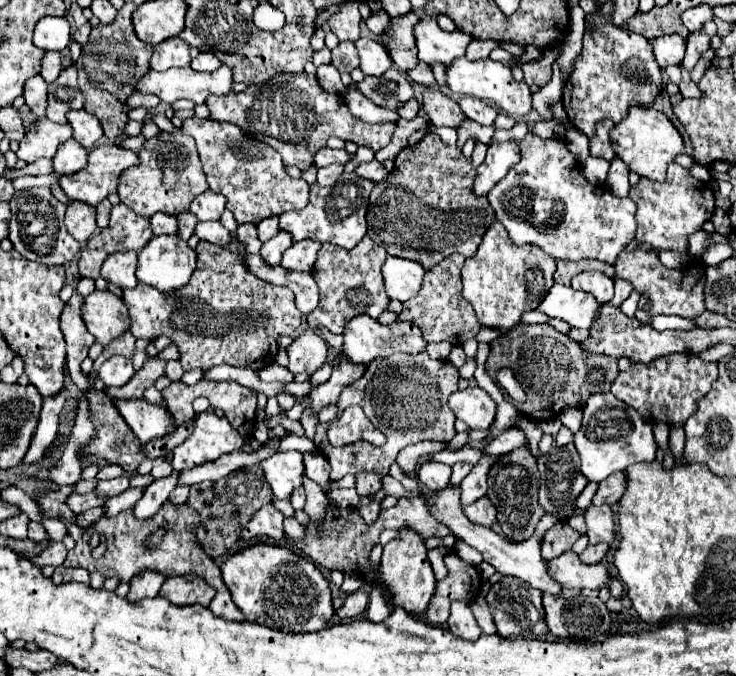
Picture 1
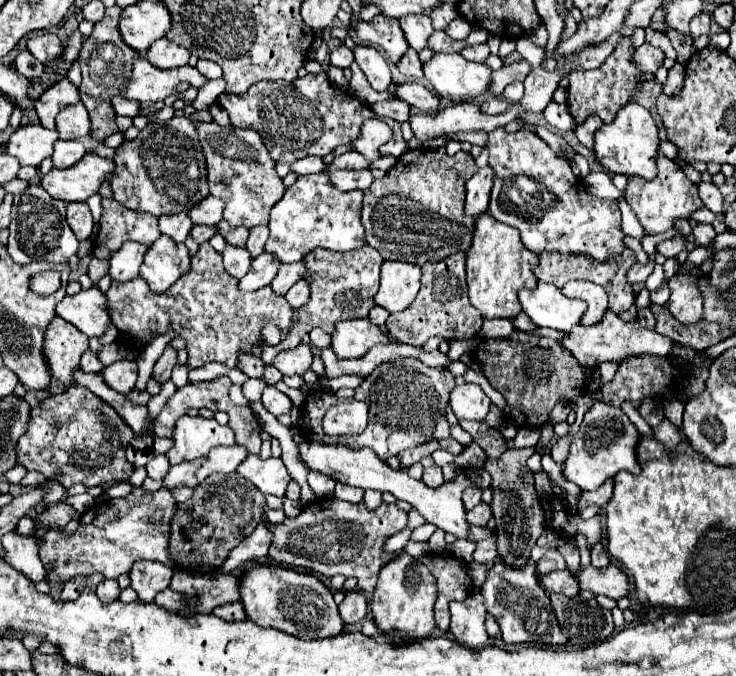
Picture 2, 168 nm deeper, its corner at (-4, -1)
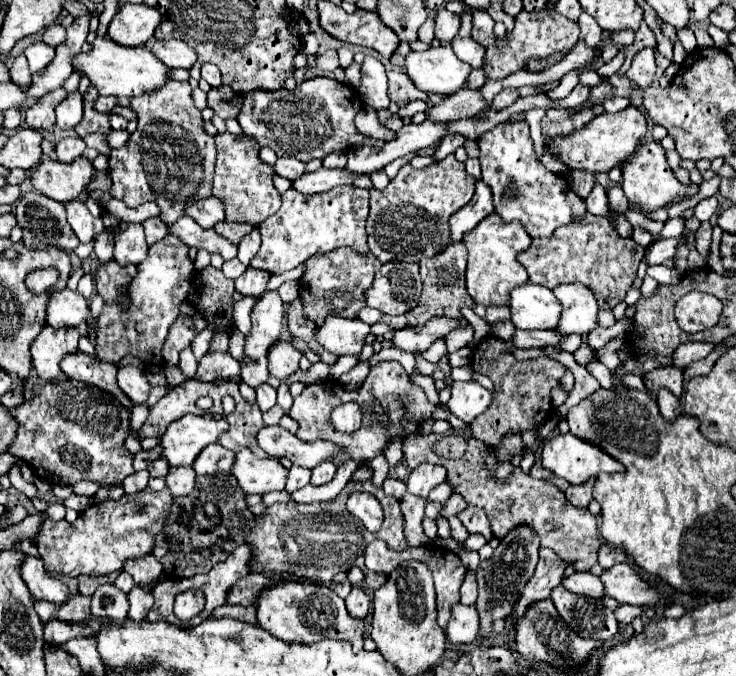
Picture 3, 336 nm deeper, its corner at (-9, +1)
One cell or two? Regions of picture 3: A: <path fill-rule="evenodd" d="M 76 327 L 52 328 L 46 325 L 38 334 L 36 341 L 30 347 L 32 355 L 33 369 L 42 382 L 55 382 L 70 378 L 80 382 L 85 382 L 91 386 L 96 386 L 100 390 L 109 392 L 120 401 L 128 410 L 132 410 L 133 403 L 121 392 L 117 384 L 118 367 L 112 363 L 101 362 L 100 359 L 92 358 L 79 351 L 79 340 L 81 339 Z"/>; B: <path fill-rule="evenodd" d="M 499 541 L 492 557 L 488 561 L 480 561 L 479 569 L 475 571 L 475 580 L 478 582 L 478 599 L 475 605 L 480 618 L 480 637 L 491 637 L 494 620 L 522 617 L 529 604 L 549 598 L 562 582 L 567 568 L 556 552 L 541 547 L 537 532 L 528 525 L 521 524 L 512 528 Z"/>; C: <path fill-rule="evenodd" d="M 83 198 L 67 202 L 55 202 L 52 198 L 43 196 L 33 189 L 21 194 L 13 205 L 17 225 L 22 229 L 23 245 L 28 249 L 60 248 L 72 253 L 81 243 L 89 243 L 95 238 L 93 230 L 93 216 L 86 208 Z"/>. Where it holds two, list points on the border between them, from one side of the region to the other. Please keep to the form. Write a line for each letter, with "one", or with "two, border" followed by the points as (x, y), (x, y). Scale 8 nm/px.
A: two, border (78, 351), (69, 353), (59, 364), (61, 371), (66, 377)
B: two, border (541, 547), (538, 551), (538, 560), (534, 571), (514, 604), (514, 615)
C: two, border (64, 202), (66, 221), (80, 241)

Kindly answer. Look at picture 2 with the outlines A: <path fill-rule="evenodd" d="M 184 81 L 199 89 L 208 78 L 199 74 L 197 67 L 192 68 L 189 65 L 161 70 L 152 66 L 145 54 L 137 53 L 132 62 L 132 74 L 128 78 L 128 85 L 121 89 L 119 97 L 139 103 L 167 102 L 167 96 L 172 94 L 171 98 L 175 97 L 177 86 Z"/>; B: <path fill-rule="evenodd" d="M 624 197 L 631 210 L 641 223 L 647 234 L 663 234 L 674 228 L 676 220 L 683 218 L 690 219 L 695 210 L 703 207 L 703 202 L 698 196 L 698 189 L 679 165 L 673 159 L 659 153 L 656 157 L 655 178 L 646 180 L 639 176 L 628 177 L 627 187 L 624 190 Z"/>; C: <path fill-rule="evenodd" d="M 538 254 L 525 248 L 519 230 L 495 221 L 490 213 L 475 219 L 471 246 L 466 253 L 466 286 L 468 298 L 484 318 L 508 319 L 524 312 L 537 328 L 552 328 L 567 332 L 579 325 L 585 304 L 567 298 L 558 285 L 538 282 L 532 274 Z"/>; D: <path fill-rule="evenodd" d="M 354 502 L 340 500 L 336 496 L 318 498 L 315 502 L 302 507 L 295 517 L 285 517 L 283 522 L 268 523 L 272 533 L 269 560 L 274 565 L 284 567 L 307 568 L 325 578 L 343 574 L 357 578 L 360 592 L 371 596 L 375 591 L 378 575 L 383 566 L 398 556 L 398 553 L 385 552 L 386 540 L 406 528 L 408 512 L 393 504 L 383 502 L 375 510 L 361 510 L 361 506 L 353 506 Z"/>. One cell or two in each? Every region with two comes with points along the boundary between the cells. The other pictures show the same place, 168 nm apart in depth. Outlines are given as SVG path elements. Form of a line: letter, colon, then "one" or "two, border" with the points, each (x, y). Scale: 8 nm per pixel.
A: one
B: one
C: two, border (538, 283), (531, 289), (522, 287), (515, 294), (521, 311)
D: one

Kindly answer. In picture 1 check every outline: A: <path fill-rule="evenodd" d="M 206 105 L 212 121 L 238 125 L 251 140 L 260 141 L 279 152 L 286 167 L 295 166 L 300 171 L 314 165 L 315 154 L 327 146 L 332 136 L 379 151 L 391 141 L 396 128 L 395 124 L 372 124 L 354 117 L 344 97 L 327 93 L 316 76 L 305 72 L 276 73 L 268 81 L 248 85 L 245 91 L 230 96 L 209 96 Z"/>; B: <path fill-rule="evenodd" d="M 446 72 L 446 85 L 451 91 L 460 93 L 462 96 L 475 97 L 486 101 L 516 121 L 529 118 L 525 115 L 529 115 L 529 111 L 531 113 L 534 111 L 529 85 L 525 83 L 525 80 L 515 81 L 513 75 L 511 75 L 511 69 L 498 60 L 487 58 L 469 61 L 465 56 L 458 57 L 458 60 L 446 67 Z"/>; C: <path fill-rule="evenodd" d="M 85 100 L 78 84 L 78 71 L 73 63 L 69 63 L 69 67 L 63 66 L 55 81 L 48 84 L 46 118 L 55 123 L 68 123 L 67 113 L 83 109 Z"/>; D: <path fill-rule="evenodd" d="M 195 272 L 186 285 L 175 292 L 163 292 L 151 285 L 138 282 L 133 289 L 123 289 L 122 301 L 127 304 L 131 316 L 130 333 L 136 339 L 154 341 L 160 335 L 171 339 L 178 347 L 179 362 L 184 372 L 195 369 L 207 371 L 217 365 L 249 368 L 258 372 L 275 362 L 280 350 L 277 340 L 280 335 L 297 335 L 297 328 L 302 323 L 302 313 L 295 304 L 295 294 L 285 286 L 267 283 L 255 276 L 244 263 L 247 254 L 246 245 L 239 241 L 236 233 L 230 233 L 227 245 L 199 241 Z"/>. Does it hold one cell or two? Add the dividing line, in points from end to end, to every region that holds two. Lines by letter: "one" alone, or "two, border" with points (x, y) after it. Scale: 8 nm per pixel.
A: one
B: one
C: one
D: one

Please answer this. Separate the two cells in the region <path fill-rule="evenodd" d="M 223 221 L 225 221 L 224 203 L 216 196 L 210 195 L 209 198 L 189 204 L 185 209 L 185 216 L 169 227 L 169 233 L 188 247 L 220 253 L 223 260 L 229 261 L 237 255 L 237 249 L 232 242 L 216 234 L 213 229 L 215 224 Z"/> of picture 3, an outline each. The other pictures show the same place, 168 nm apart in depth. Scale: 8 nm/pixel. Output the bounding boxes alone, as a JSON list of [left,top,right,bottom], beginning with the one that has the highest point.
[[185,195,225,229],[169,216,237,261]]

